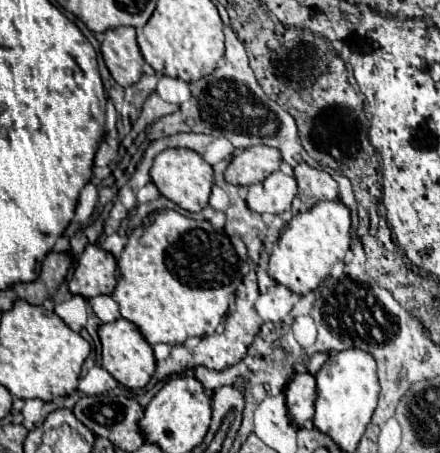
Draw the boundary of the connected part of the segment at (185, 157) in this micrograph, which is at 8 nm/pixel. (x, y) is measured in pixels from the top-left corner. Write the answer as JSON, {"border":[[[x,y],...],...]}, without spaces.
{"border":[[[166,149],[160,155],[156,155],[154,165],[150,169],[150,177],[166,199],[174,201],[178,207],[190,213],[198,213],[208,205],[208,197],[214,185],[212,165],[208,165],[196,151],[190,149]]]}

